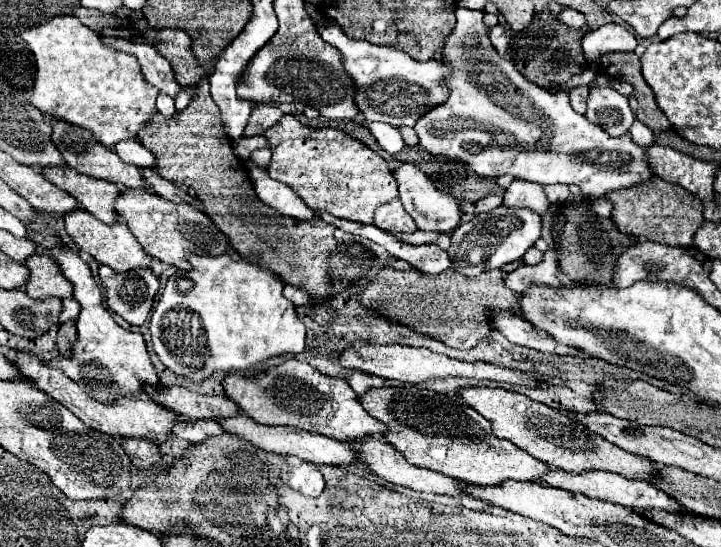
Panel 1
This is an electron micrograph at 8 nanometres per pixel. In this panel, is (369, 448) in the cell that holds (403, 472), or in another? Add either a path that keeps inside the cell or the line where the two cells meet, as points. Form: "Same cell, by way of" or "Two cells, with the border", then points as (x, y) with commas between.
Same cell, by way of (392, 470)

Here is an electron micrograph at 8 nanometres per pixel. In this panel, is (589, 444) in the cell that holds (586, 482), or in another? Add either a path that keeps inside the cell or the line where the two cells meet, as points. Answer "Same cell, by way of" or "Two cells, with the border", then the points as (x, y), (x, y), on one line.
Two cells, with the border (552, 468), (564, 469), (565, 471), (578, 474), (580, 472), (603, 470), (622, 475), (627, 479), (650, 480)

